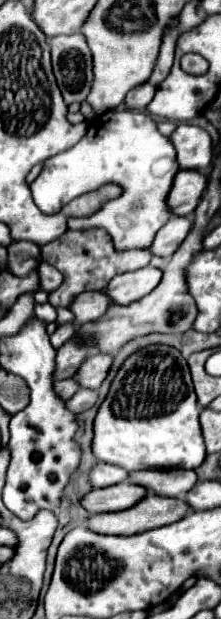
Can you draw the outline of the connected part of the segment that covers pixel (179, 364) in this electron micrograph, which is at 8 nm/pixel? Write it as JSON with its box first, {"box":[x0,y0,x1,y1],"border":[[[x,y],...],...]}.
{"box":[93,344,205,472],"border":[[[151,344],[131,354],[117,370],[107,398],[101,402],[93,420],[93,456],[101,462],[109,462],[125,468],[127,472],[149,468],[197,468],[205,460],[205,444],[199,428],[199,406],[193,392],[187,360],[181,352],[167,344]]]}

